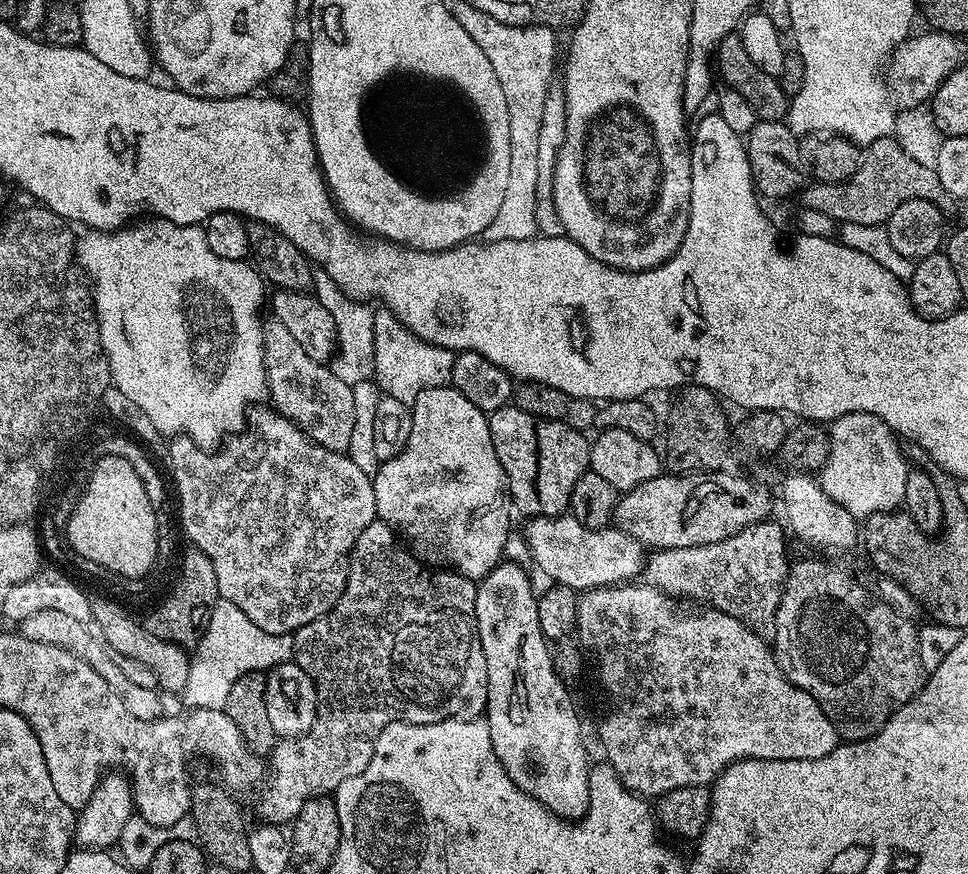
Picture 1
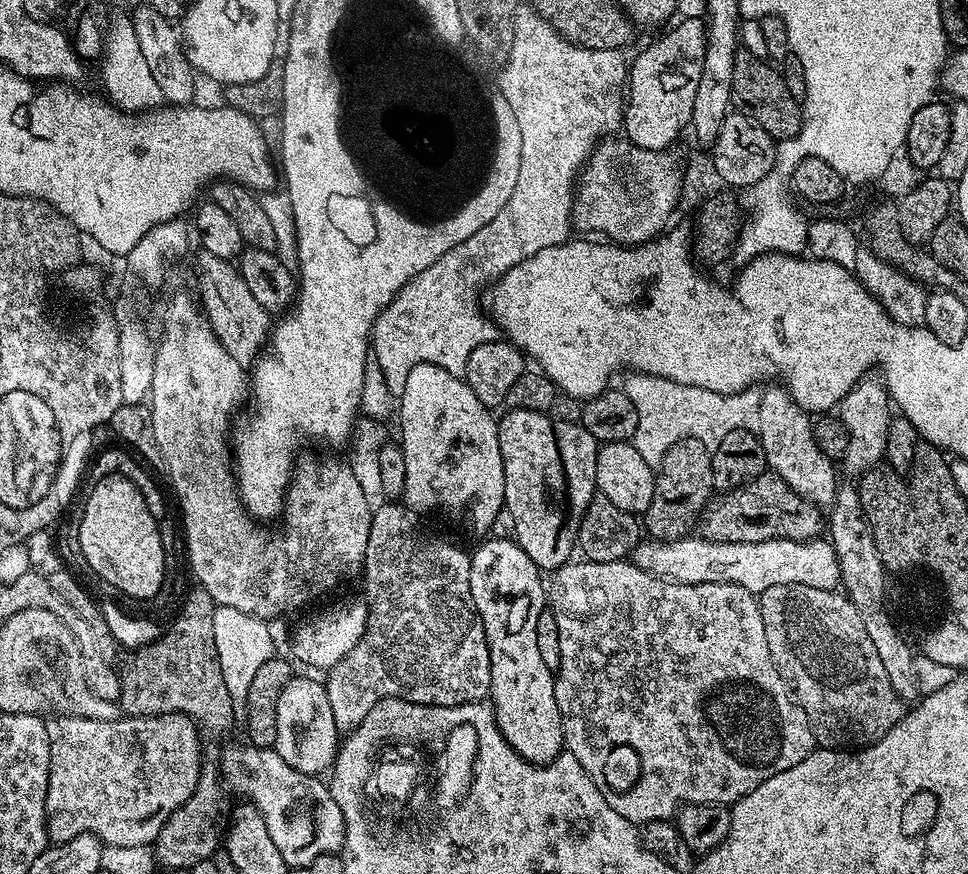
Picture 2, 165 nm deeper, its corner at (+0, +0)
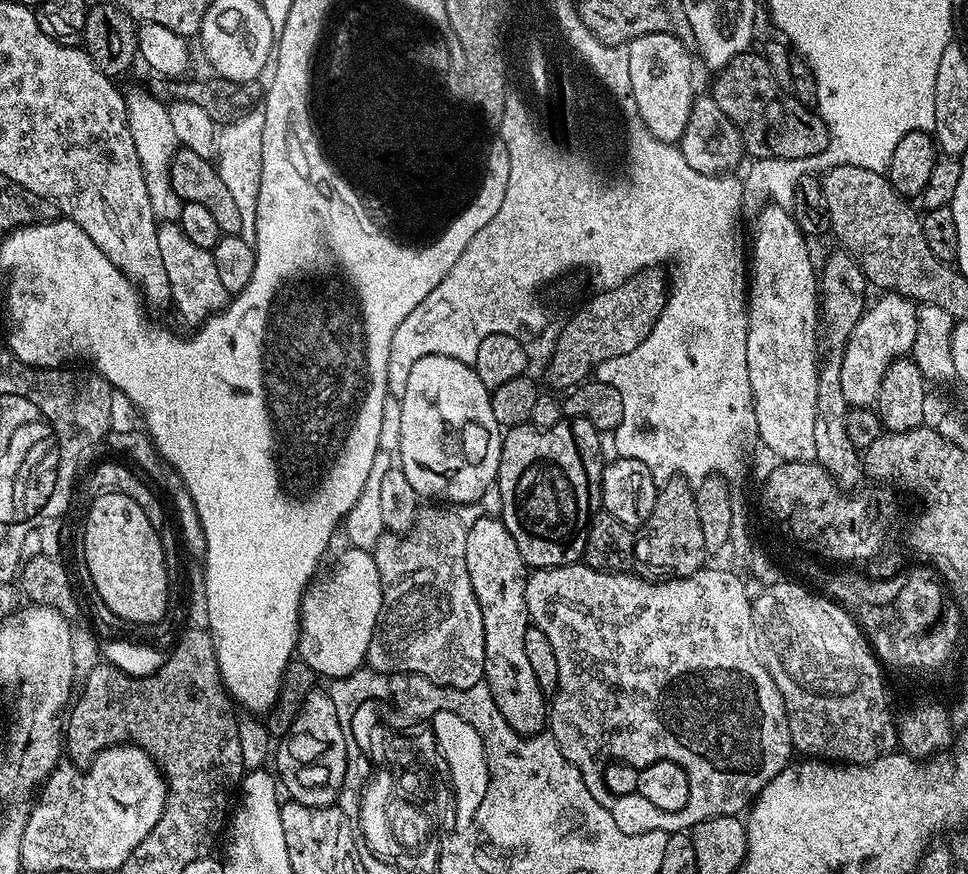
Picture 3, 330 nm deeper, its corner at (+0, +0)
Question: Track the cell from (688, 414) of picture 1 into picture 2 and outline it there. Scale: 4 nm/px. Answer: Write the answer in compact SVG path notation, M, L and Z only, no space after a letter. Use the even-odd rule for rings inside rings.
M680 440L655 469L654 498L643 513L642 528L654 540L682 540L693 535L709 500L713 499L712 457L697 440Z

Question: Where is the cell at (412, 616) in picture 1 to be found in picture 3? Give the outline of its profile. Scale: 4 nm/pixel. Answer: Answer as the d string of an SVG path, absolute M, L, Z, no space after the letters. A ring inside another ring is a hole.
M424 506L417 507L416 510L416 524L411 530L403 534L397 534L395 532L385 531L383 536L379 536L376 539L374 545L374 555L376 558L376 565L378 566L378 578L382 582L382 602L384 603L380 608L380 622L376 625L376 632L370 638L370 646L368 647L368 659L366 661L367 667L371 668L374 672L407 672L409 674L415 674L418 676L425 676L426 679L431 680L432 683L441 686L447 686L449 688L469 688L475 684L481 683L484 680L484 659L486 658L486 646L484 645L484 627L482 626L482 610L478 606L478 598L474 598L474 586L470 586L470 574L466 570L466 534L468 529L465 521L460 521L455 516L455 511L449 510L444 506L428 506L432 508L424 508Z

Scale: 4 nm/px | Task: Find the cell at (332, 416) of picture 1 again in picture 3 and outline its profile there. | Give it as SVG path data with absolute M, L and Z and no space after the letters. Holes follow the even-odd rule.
M164 222L156 229L158 251L162 254L162 266L166 266L166 278L170 278L172 304L180 316L191 326L199 326L228 305L230 293L218 278L218 266L214 266L211 251L194 246L181 230L179 223Z

